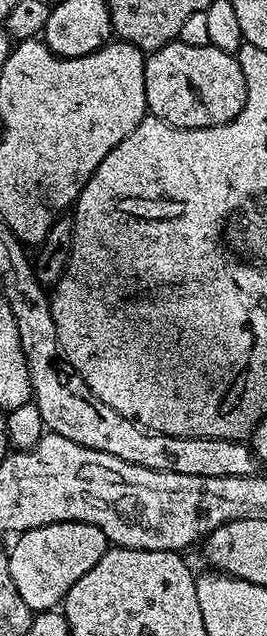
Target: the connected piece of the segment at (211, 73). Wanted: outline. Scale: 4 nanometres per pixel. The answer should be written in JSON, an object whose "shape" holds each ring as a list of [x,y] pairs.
{"shape":[[[192,44],[188,50],[169,50],[167,46],[159,50],[163,53],[163,70],[179,70],[179,74],[195,74],[199,70],[199,123],[203,126],[220,126],[231,122],[245,108],[247,81],[245,72],[234,54],[221,54],[216,46]]]}

